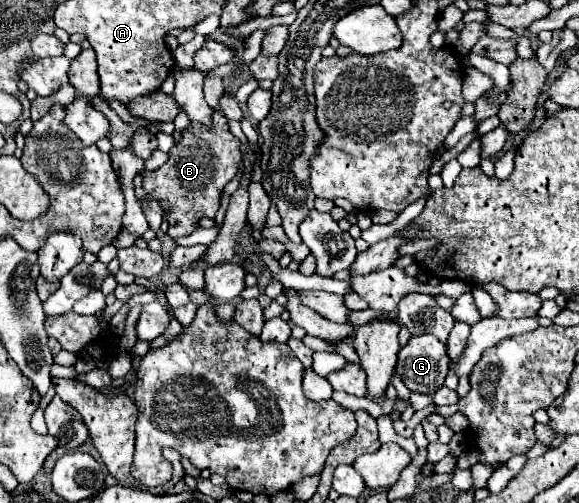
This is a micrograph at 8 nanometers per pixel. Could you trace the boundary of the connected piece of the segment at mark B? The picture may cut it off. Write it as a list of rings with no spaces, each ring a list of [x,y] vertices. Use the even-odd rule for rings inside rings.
[[[214,113],[212,127],[192,123],[182,133],[182,141],[172,147],[170,159],[160,169],[140,173],[144,179],[142,187],[146,189],[146,193],[160,199],[164,211],[168,213],[168,237],[186,237],[198,229],[198,221],[202,217],[216,217],[222,189],[236,175],[238,161],[240,141],[228,131],[226,119],[220,113]],[[210,131],[212,139],[208,139]]]

